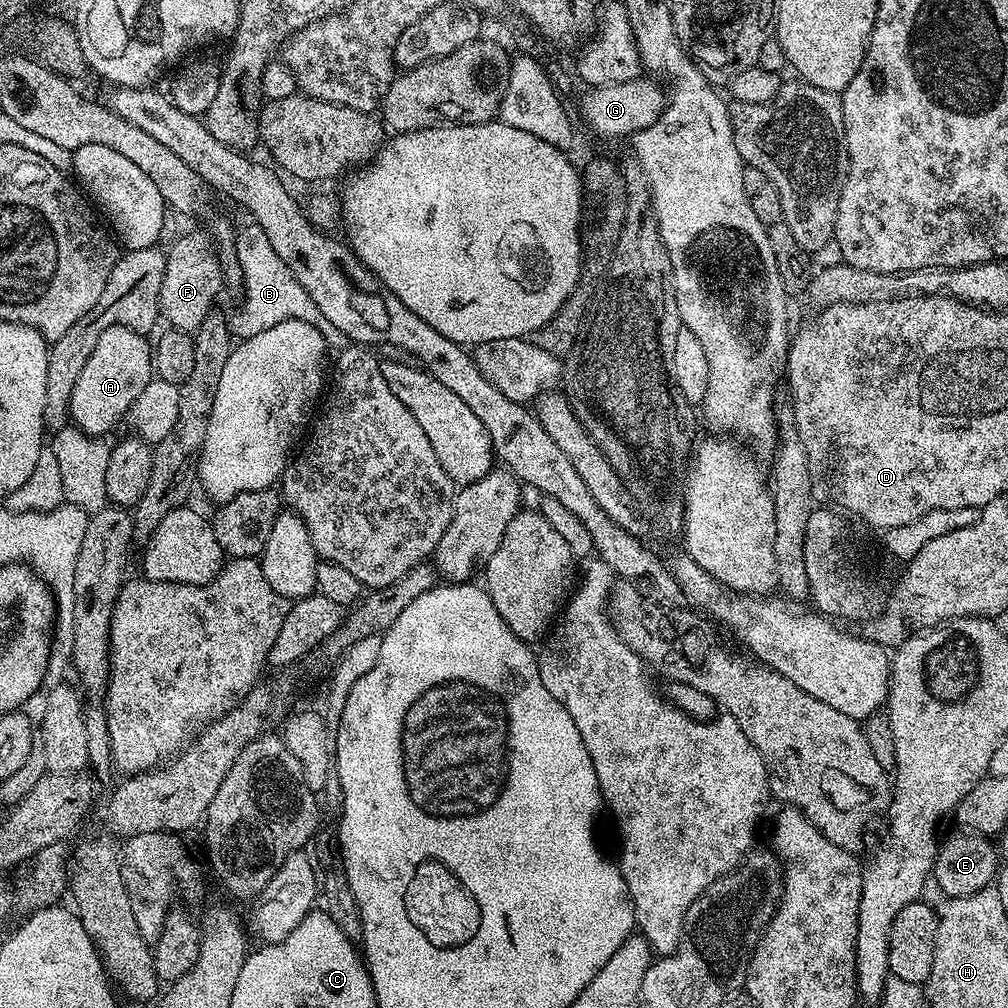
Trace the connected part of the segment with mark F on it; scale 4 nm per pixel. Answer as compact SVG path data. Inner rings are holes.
M207 231L183 232L166 248L166 274L162 274L160 315L173 329L195 333L196 327L213 311L216 295L225 287L220 258Z

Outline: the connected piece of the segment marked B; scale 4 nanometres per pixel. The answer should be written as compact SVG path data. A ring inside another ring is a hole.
M248 222L244 229L241 227L237 231L236 253L242 266L244 305L237 310L236 317L234 315L231 317L230 327L233 337L249 340L254 334L262 334L262 330L270 330L270 326L278 326L278 322L301 320L310 322L310 326L314 326L318 334L322 334L324 343L329 349L343 350L349 347L350 341L346 338L346 334L342 334L342 330L338 330L338 326L333 326L326 319L326 314L322 314L322 310L314 306L314 298L310 298L310 294L302 290L302 282L298 282L298 278L294 278L286 262L282 262L282 258L274 254L270 238L266 238L264 231L255 222Z

